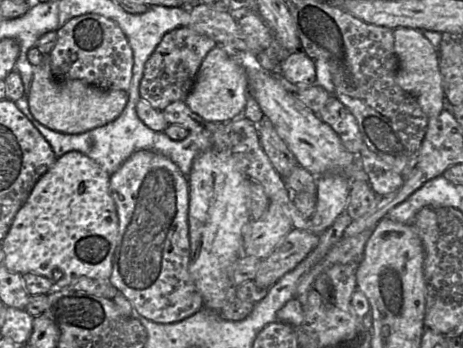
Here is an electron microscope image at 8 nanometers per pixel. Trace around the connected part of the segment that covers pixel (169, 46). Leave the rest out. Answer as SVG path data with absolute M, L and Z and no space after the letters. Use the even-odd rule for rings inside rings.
M180 27L167 32L145 62L139 84L140 98L159 110L174 101L185 101L202 60L216 44L210 37L188 27Z

